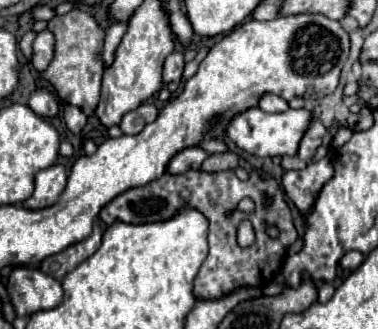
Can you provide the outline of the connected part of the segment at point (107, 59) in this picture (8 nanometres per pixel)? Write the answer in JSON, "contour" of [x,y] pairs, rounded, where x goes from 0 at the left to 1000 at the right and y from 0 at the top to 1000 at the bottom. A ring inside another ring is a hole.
{"contour":[[[296,73],[286,91],[280,91],[280,122],[275,122],[275,158],[270,158],[270,182],[275,182],[275,201],[286,207],[296,188],[302,188],[302,158],[317,134],[317,116],[328,109],[333,97],[333,73]]]}

